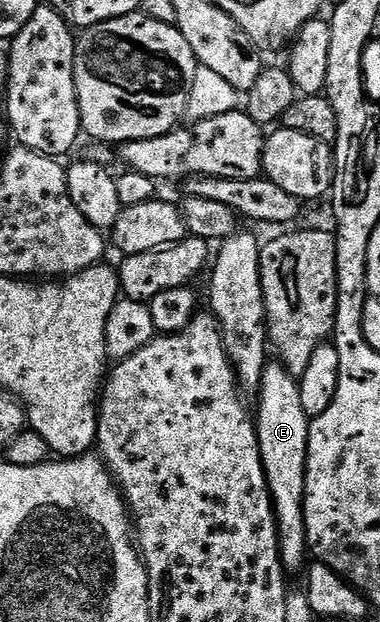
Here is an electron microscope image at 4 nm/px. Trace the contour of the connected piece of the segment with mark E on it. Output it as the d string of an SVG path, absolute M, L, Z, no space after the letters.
M281 363L267 364L262 376L262 387L256 400L258 400L256 428L262 466L266 472L270 498L274 500L274 517L278 520L278 553L282 557L283 570L293 575L302 564L305 566L308 561L304 495L306 494L306 452L311 418L306 416L304 407L300 407L298 381Z

